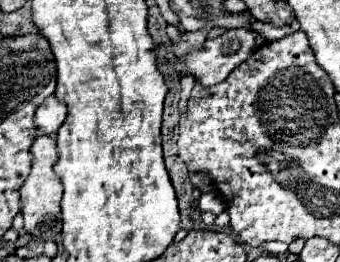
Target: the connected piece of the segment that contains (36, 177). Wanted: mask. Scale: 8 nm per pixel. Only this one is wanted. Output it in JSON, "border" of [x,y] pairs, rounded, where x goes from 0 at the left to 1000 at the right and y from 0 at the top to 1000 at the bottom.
{"border":[[[112,519],[88,565],[94,588],[94,649],[76,695],[59,718],[59,779],[65,779],[65,832],[71,878],[100,908],[159,908],[182,878],[182,824],[176,824],[176,756],[182,756],[182,702],[176,679],[153,656],[165,618],[165,527],[159,519]]]}

